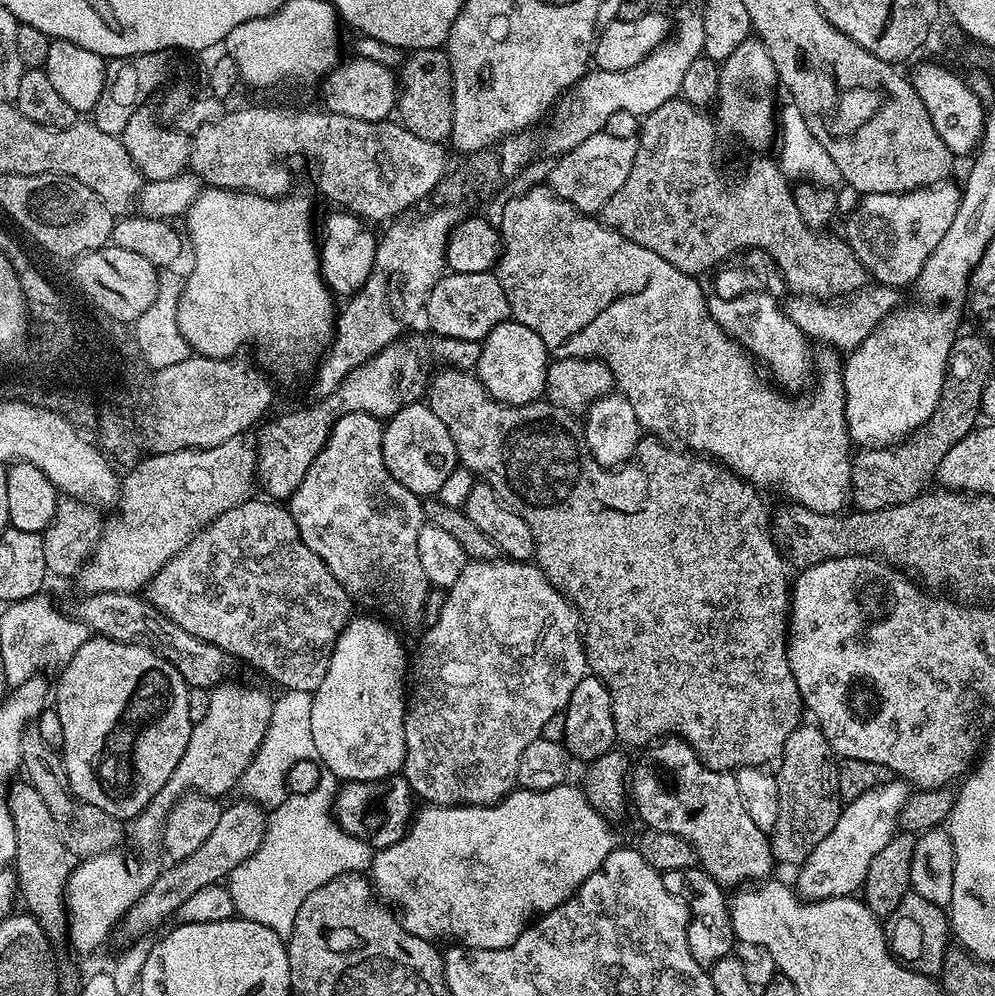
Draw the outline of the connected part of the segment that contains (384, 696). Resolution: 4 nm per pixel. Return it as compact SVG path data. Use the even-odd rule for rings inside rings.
M357 615L348 621L347 626L340 631L336 645L332 648L332 657L328 660L326 678L322 678L322 686L318 686L312 693L313 706L311 707L311 733L314 734L314 743L317 746L319 763L325 769L333 772L331 775L337 781L350 780L384 780L387 776L395 776L403 769L404 755L406 754L406 734L404 733L404 709L406 707L406 677L410 672L409 657L404 657L404 644L396 637L395 627L387 628L380 620L371 620L368 616Z

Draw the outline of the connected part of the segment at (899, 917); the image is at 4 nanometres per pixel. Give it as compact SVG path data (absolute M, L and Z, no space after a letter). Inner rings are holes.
M909 891L886 917L883 925L888 949L900 963L924 976L936 978L943 973L944 958L950 951L950 920L945 909L934 906L934 902L926 902L926 898L922 898L917 892Z

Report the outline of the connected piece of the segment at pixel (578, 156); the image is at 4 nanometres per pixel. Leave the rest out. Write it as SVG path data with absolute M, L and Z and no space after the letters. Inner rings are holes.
M600 131L592 134L574 149L561 155L549 174L547 183L560 199L570 202L580 212L598 214L618 194L622 182L630 175L630 166L634 166L637 137L614 138L614 134Z

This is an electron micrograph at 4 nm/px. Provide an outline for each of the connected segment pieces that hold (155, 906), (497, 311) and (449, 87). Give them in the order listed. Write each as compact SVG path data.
M237 798L229 808L225 807L218 818L218 826L214 826L214 834L194 850L184 860L176 860L172 865L165 867L158 874L154 886L148 890L136 902L126 915L126 923L132 932L144 932L155 924L160 924L164 916L175 917L179 908L192 894L207 884L219 884L227 881L228 876L234 870L234 866L242 866L264 837L266 812L263 807L252 800Z
M449 271L430 290L426 305L428 324L435 335L463 340L483 341L503 320L511 317L510 302L506 298L506 290L502 290L502 282L495 271L478 274L462 274Z
M443 47L415 49L399 67L398 81L399 123L420 138L445 143L453 128L453 76L447 51Z

